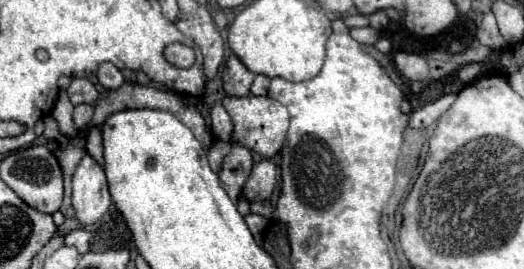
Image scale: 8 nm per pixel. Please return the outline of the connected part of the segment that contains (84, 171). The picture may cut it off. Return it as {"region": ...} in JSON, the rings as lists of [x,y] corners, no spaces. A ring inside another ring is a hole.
{"region":[[[88,154],[82,158],[72,180],[72,208],[80,224],[98,222],[110,208],[110,192],[102,166]]]}

